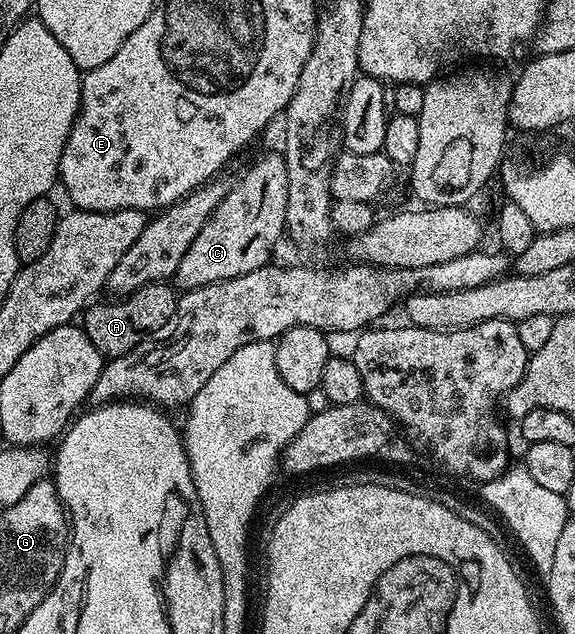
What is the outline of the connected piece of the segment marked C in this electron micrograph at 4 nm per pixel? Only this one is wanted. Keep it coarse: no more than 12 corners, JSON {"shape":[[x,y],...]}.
{"shape":[[261,157],[203,223],[182,290],[270,264],[287,167]]}

